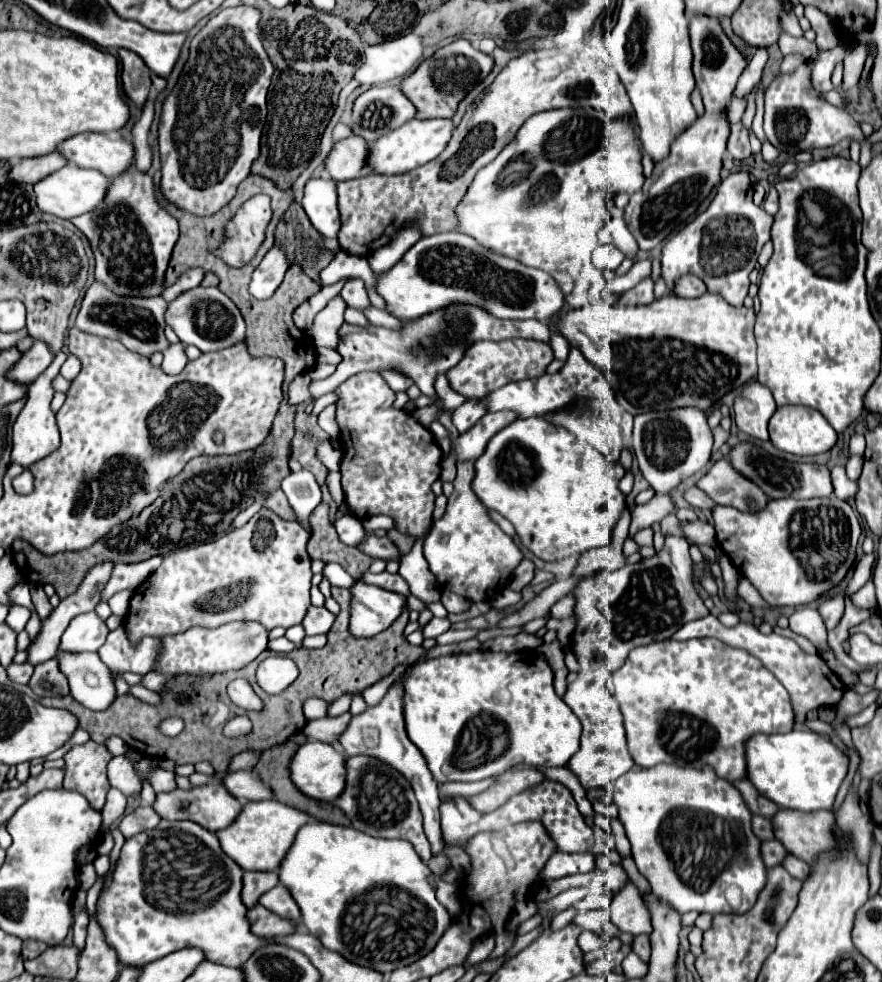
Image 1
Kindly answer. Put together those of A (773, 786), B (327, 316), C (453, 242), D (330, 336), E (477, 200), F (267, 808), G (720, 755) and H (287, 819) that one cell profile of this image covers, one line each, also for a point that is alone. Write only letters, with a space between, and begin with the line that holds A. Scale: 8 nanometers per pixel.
A
B D
C
E
F H
G

